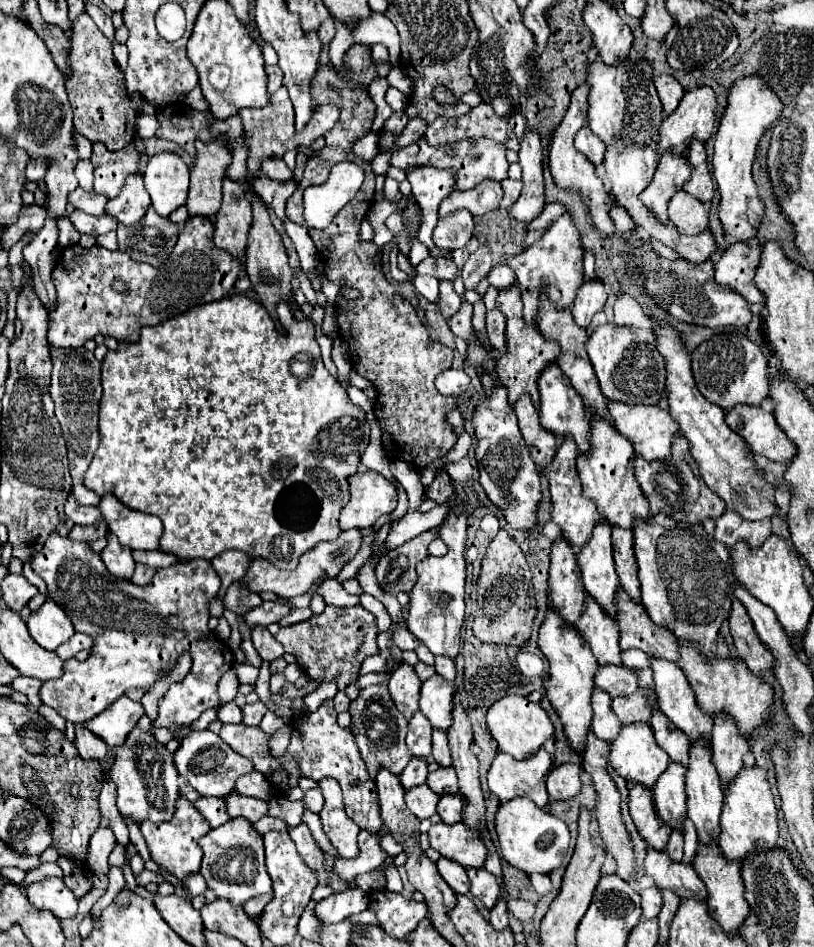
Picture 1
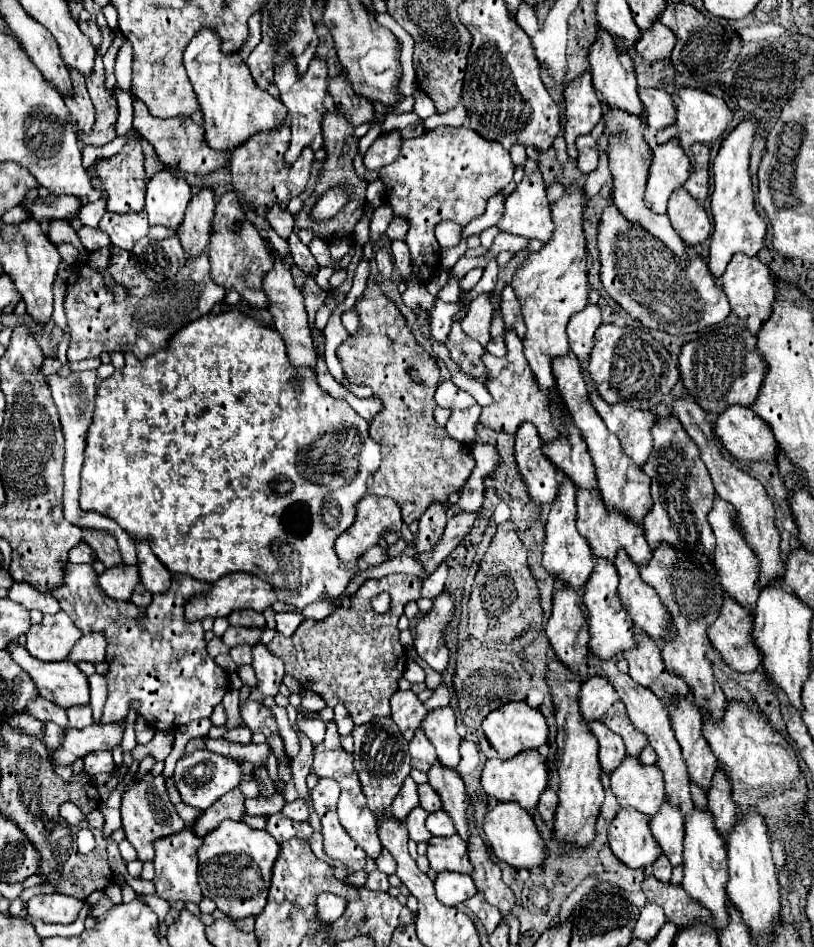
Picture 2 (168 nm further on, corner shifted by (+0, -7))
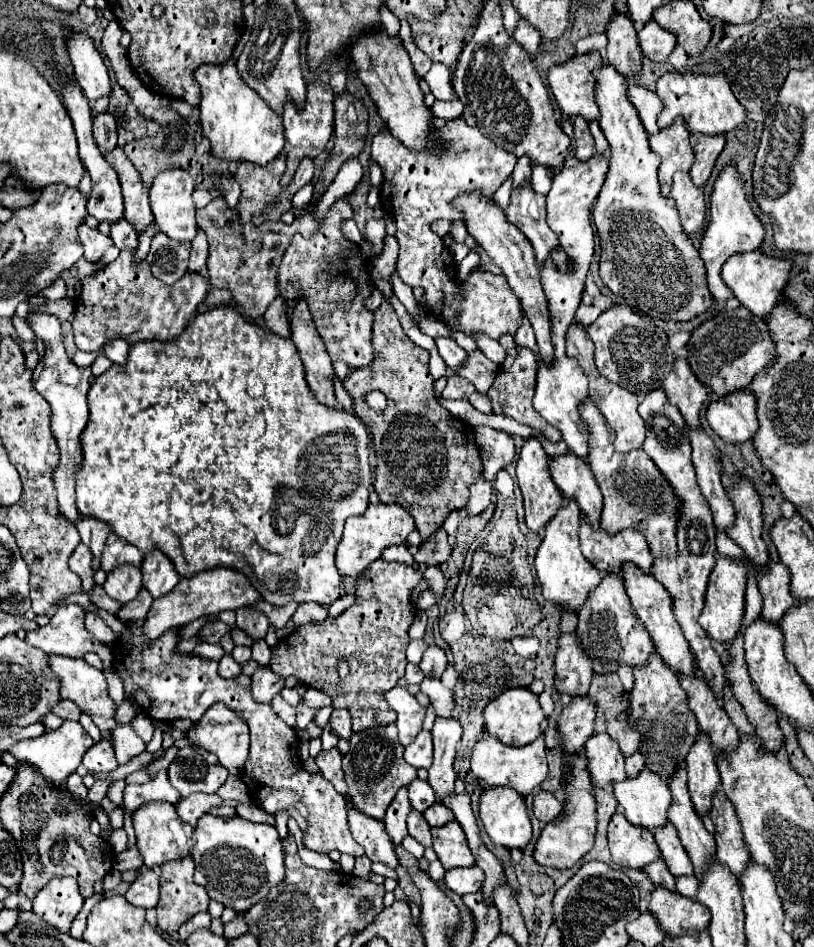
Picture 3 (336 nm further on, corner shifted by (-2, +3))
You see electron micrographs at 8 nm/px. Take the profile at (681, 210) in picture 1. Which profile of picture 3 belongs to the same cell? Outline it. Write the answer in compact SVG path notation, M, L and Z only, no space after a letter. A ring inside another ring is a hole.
M677 172L673 176L671 196L677 202L685 232L689 236L701 232L705 226L705 214L707 214L705 196L703 196L703 190L695 188L695 184L691 182L691 176L687 172Z

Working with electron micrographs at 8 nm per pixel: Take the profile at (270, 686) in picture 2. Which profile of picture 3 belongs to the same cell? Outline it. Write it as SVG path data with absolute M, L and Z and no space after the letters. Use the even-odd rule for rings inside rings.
M259 666L251 676L252 696L257 702L271 702L277 692L281 692L285 680L275 674L269 666Z

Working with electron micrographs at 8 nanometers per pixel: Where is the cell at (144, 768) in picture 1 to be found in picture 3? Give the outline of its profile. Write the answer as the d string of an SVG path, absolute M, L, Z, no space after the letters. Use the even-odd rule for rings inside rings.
M147 802L147 804L139 806L133 812L133 828L137 834L137 848L145 860L145 866L149 866L149 868L155 864L175 860L175 858L183 858L191 852L193 826L185 824L177 816L177 810L173 808L173 804L169 804L169 802Z

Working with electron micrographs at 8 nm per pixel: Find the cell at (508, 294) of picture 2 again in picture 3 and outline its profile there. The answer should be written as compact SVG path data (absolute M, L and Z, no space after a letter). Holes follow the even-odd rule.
M523 316L523 320L521 320L521 324L519 324L519 330L513 334L513 338L515 338L517 346L525 346L525 348L531 348L531 350L537 348L533 328L531 328L531 324L529 324L529 320L527 320L525 316Z

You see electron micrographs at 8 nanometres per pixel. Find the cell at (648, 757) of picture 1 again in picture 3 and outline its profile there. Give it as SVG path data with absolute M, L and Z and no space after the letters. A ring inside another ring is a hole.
M643 768L635 778L615 782L613 788L617 802L631 824L653 830L667 822L671 790L659 774Z

